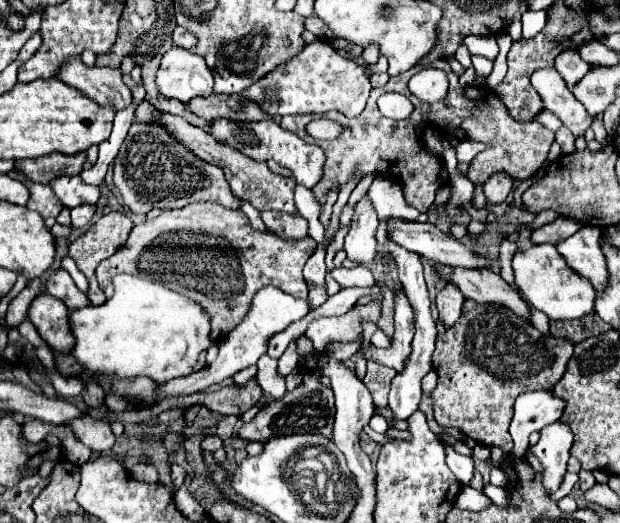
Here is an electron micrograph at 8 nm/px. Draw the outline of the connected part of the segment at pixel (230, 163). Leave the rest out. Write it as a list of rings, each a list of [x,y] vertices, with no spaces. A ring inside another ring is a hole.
[[[143,101],[137,111],[135,111],[135,119],[139,121],[155,121],[159,119],[159,123],[169,129],[185,147],[189,147],[197,157],[205,159],[207,163],[215,163],[219,167],[223,167],[225,175],[227,175],[227,181],[231,185],[231,191],[243,199],[243,201],[249,201],[255,209],[259,211],[265,211],[265,209],[275,209],[275,211],[283,211],[283,213],[291,213],[295,215],[297,213],[297,207],[295,207],[295,201],[293,201],[293,193],[295,193],[295,179],[293,177],[281,177],[281,175],[275,175],[269,171],[267,163],[255,163],[253,159],[247,159],[245,155],[239,155],[239,151],[235,151],[233,147],[227,147],[225,143],[215,143],[215,139],[209,137],[209,133],[205,133],[203,129],[187,123],[183,117],[177,117],[177,115],[171,115],[171,113],[159,113],[151,103]]]

